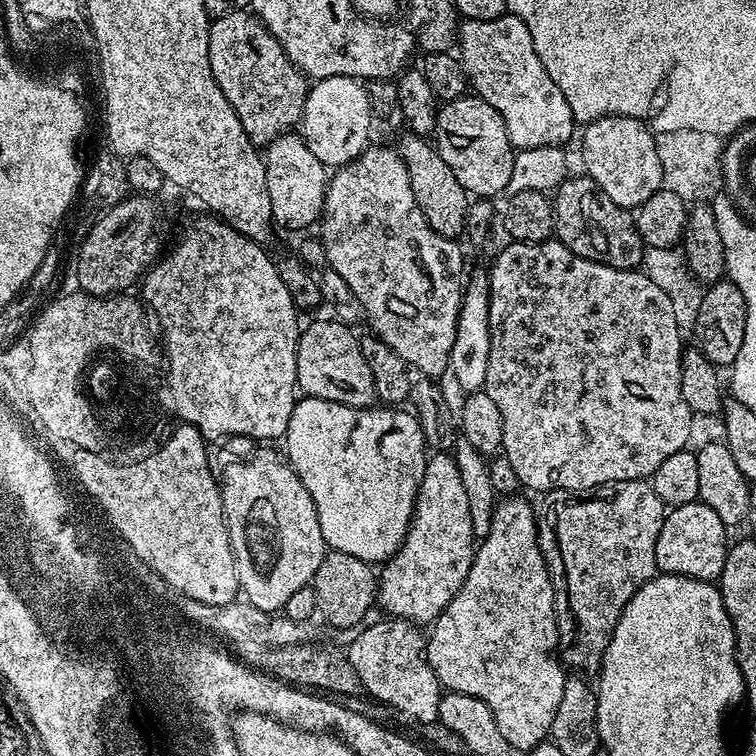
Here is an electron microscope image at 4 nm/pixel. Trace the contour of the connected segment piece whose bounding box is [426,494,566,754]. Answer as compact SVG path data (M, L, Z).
M517 494L497 503L492 511L490 534L479 541L462 590L454 594L446 610L442 610L431 625L432 633L427 633L426 647L428 664L434 670L441 689L470 694L486 702L509 749L516 751L517 748L520 754L526 754L549 739L554 713L558 711L558 702L562 702L566 672L558 659L556 603L552 575L548 573L540 542L538 512L522 497Z

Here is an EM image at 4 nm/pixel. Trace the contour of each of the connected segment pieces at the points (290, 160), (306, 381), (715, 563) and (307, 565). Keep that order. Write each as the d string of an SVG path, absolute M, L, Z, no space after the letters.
M295 131L285 132L273 144L267 145L264 156L266 190L270 190L272 219L290 231L308 228L319 221L324 210L324 195L328 189L330 172L322 162L314 158L307 144Z
M336 318L316 320L300 333L296 351L296 383L305 397L313 396L355 408L370 408L377 403L374 374L362 358L360 336Z
M699 502L671 509L664 517L664 525L658 534L656 566L661 573L670 576L689 576L695 580L719 581L720 571L730 547L726 525L710 506Z
M264 446L261 450L253 451L247 460L238 462L237 464L229 464L223 469L224 480L222 476L222 487L220 497L224 503L224 521L228 527L228 537L230 538L230 546L234 554L234 566L238 570L238 582L240 583L240 591L246 597L247 603L256 607L258 610L276 614L283 609L286 602L290 602L290 594L294 594L298 590L309 587L311 585L314 574L318 570L318 566L322 566L322 558L326 551L324 535L322 534L322 526L318 522L318 510L314 506L314 498L310 498L310 494L306 490L306 486L302 486L302 482L298 478L298 474L292 469L291 464L283 455L280 456L276 452L271 452L271 447Z

